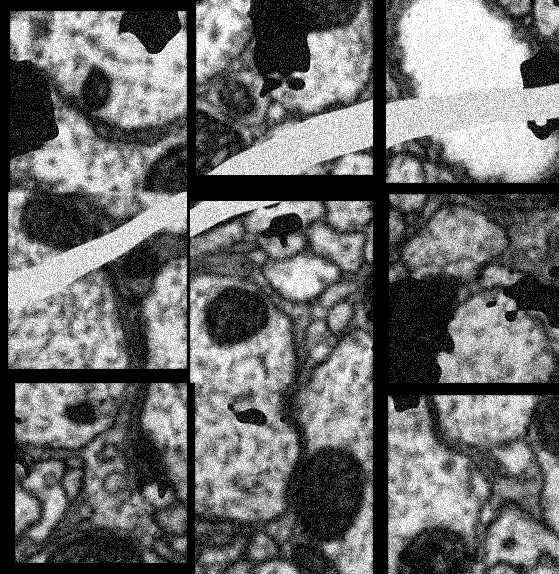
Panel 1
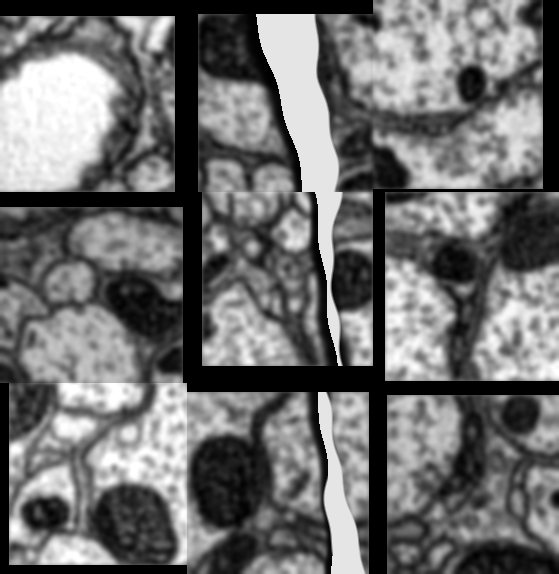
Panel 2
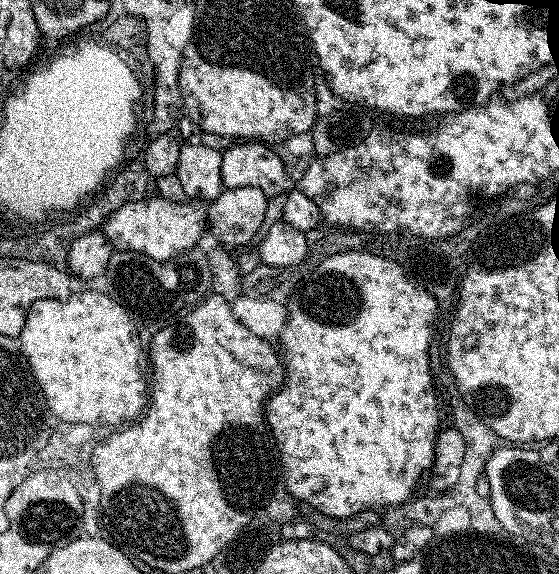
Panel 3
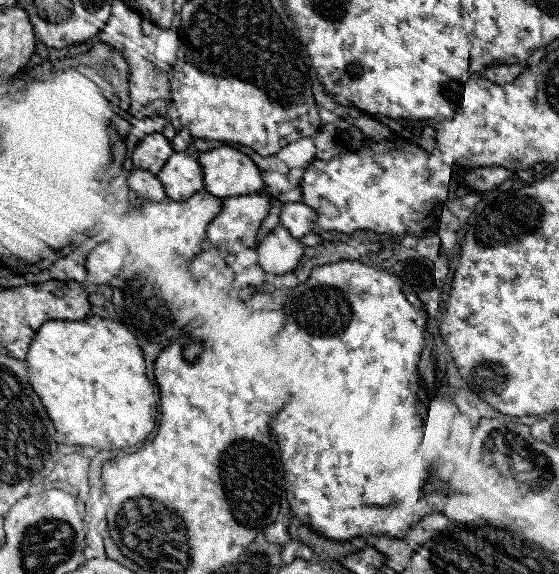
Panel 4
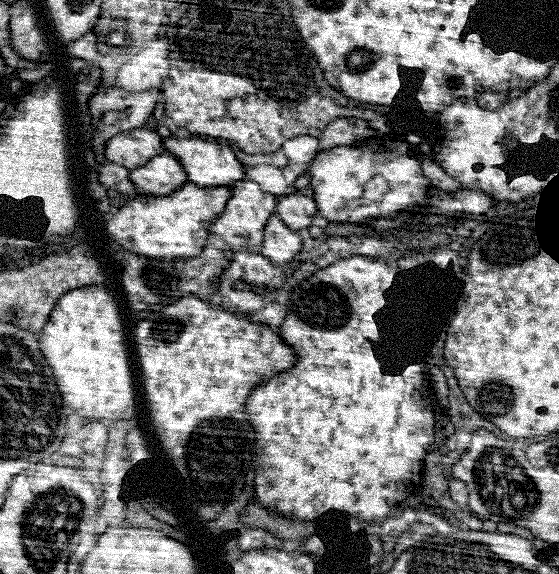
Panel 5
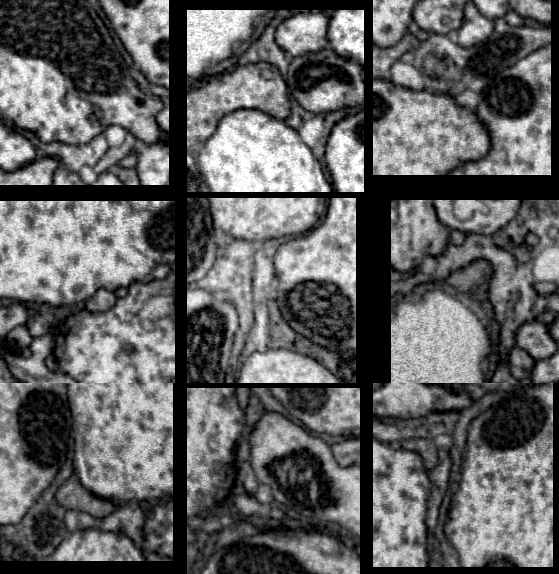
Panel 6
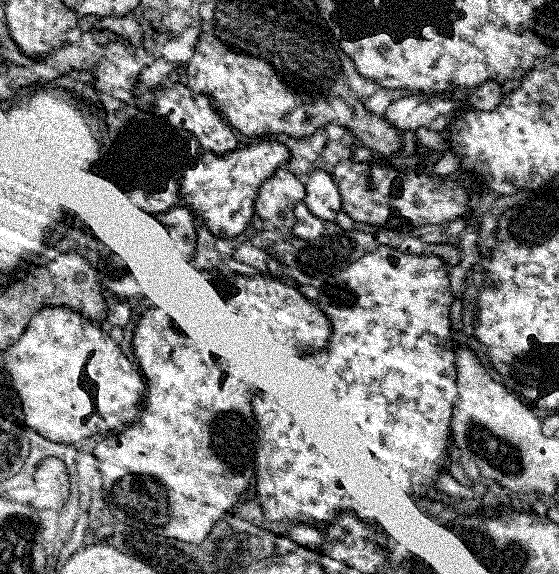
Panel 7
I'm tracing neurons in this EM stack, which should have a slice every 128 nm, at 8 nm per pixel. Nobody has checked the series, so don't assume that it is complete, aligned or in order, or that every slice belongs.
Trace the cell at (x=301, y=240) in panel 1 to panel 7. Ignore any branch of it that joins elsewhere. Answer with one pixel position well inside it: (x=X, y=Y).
(x=323, y=196)

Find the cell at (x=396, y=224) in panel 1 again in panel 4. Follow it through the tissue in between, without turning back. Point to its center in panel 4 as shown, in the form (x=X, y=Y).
(x=146, y=185)

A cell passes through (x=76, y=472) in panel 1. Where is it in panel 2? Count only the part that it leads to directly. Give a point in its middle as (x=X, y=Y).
(x=517, y=500)

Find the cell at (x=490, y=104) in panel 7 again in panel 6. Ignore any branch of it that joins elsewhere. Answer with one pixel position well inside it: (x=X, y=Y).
(x=104, y=300)

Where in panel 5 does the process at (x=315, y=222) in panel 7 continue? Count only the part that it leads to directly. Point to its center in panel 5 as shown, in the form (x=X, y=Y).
(x=280, y=244)

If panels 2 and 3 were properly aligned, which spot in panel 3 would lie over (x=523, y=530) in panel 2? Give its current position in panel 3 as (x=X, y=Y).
(x=496, y=519)

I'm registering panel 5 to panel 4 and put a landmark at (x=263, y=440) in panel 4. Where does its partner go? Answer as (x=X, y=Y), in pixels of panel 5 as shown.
(x=234, y=424)

